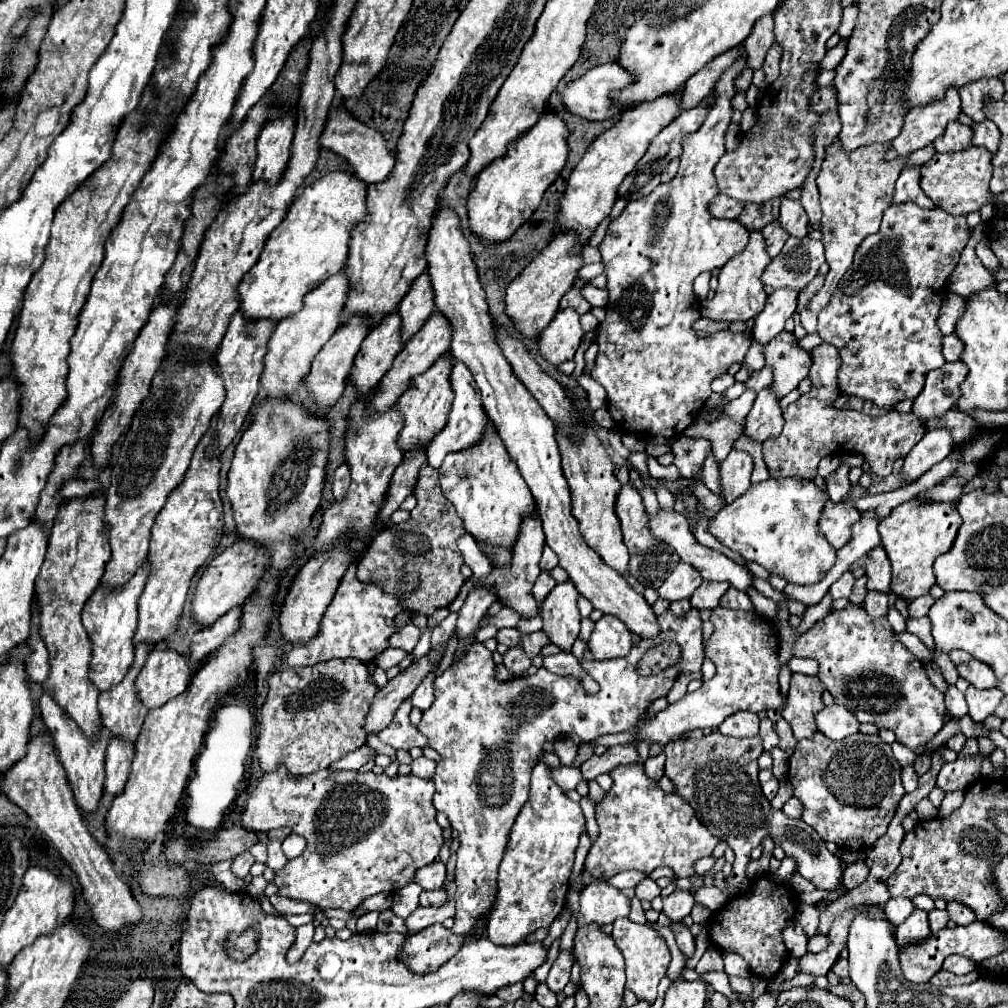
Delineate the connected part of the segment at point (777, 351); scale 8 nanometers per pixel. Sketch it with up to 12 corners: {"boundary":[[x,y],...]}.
{"boundary":[[793,333],[765,345],[777,399],[809,375],[811,357]]}

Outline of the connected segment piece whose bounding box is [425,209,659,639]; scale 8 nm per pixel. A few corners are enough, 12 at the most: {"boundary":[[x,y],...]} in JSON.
{"boundary":[[435,213],[425,255],[451,353],[535,497],[577,591],[639,637],[653,607],[571,515],[555,425],[497,347],[469,243]]}

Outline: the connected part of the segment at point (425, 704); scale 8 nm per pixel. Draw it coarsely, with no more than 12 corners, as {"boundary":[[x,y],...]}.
{"boundary":[[437,663],[413,693],[413,707],[425,711],[433,705]]}

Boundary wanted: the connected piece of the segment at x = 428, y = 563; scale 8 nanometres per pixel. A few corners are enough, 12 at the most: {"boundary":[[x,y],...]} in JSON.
{"boundary":[[421,467],[411,519],[385,527],[359,579],[419,589],[407,611],[447,607],[465,583],[465,533],[437,469]]}

